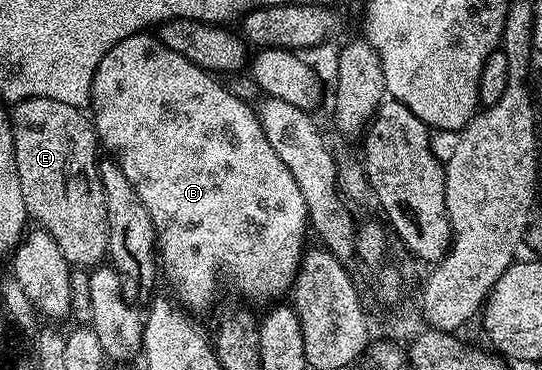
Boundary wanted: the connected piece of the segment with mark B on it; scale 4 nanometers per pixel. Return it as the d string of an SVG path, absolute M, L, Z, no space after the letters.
M156 34L132 35L119 41L119 45L115 45L115 49L111 49L95 69L91 96L91 122L100 146L104 150L105 147L109 150L106 152L117 162L119 169L123 169L127 181L135 185L135 193L139 193L139 201L147 205L147 213L151 213L151 221L155 225L159 263L163 268L164 278L165 275L169 278L174 291L172 294L190 312L198 313L197 311L207 310L216 301L217 294L221 291L221 283L226 283L233 291L241 291L240 298L253 305L256 305L255 303L269 305L280 300L277 299L280 295L290 294L293 282L297 279L297 271L301 268L301 257L307 250L305 231L307 235L309 214L307 201L303 201L303 189L299 189L299 181L291 177L291 169L283 165L279 153L271 149L271 141L267 141L267 133L263 133L263 125L259 121L256 110L248 102L229 92L216 74L204 71L187 57L179 57L175 49L167 49L167 45L160 43Z

